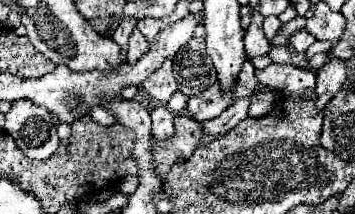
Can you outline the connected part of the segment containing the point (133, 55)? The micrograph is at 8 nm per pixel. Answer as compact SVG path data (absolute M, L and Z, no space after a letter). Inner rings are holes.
M133 29L131 37L129 37L129 49L127 49L127 61L133 65L139 61L139 57L149 49L147 39L141 35L141 31Z

